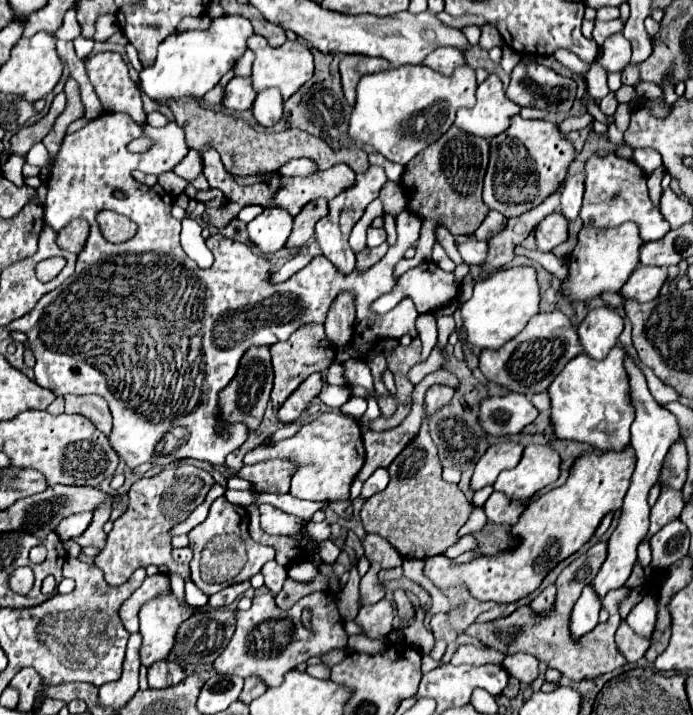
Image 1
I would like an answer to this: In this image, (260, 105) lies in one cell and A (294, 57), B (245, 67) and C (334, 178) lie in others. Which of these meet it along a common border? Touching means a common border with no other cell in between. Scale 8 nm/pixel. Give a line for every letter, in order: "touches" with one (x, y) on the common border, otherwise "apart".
A: touches (276, 88)
B: apart
C: apart

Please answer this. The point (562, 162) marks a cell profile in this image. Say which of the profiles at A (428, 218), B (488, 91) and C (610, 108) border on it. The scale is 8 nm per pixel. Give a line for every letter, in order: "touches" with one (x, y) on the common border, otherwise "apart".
A: touches (483, 177)
B: touches (506, 129)
C: apart

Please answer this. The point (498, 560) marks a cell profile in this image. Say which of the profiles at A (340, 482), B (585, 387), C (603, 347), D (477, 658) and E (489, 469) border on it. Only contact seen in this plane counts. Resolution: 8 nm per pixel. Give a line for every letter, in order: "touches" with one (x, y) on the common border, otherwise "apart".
A: apart
B: touches (613, 449)
C: apart
D: apart
E: apart

